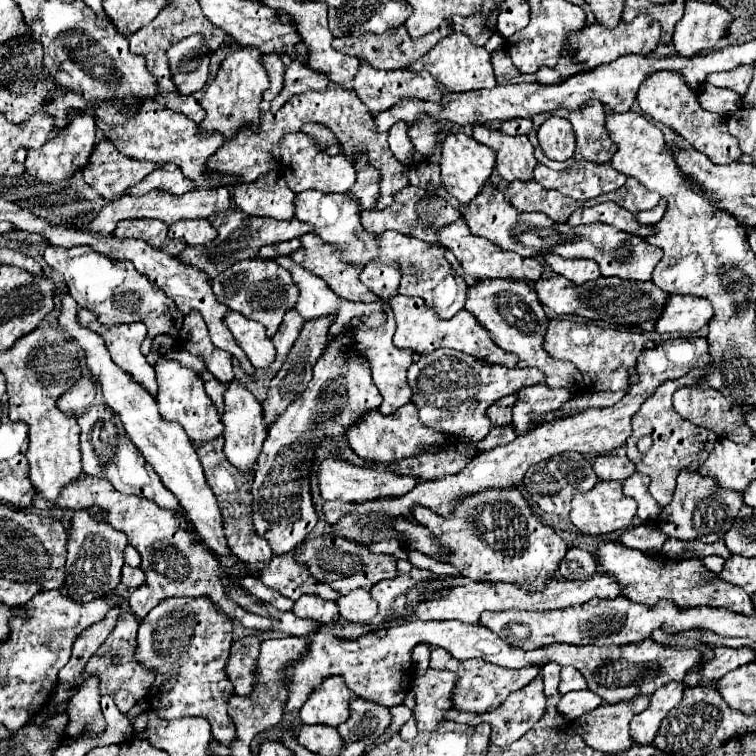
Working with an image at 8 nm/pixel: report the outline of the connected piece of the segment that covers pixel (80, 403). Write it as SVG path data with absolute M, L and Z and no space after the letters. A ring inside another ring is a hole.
M81 377L63 397L59 397L57 407L63 413L73 413L79 417L79 413L85 413L85 409L91 407L95 399L95 381L89 377Z

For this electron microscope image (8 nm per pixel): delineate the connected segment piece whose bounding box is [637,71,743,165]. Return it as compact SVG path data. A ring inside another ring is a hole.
M655 71L653 77L647 77L647 81L643 81L643 85L639 87L637 101L639 101L639 107L643 109L643 113L651 115L655 121L659 121L667 127L673 127L689 145L693 145L697 151L705 153L713 163L727 165L727 163L741 159L743 153L739 149L739 143L727 129L727 117L705 111L697 101L697 93L683 81L681 73Z

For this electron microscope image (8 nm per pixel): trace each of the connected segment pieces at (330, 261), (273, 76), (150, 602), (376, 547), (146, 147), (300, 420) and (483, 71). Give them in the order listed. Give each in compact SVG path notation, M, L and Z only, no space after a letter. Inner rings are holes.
M307 233L301 237L301 249L289 255L303 269L309 269L313 275L321 277L337 295L349 301L361 303L383 303L379 301L361 281L361 267L351 267L335 257L331 245L323 243L317 235Z
M269 53L269 55L263 55L263 65L267 69L267 75L269 75L269 89L265 91L265 99L267 103L271 103L279 91L283 89L283 73L285 73L285 65L281 61L281 57L277 53Z
M83 475L77 481L73 481L71 485L67 485L55 503L47 503L39 495L35 497L37 509L53 509L53 507L65 509L67 507L67 509L77 511L77 509L87 509L93 505L99 505L103 511L107 511L105 519L115 529L123 531L129 539L129 545L133 545L141 553L141 569L147 579L129 597L129 607L137 617L145 617L165 597L205 595L227 617L231 617L233 621L241 623L247 629L275 631L275 633L291 635L291 637L299 637L299 639L315 637L315 633L321 631L321 625L315 625L315 621L299 619L293 615L293 611L279 611L267 603L259 603L259 607L265 611L265 615L259 615L259 613L251 613L251 611L243 609L241 605L237 605L229 597L229 591L225 589L225 573L223 573L219 561L207 549L203 549L201 545L195 545L195 539L187 531L187 523L181 517L177 517L173 511L159 509L149 499L143 499L137 495L123 495L123 493L115 491L107 479Z
M387 539L387 541L381 541L381 543L373 543L373 545L369 545L369 549L371 549L371 553L389 553L389 555L407 559L407 553L399 547L397 539Z
M143 99L143 103L137 109L135 119L127 121L123 127L109 127L101 121L97 121L97 127L103 129L105 137L115 143L119 153L133 157L133 159L153 161L157 165L163 165L169 161L177 163L183 175L201 189L209 189L213 185L219 187L219 181L225 179L225 177L207 177L207 173L203 173L203 165L225 143L225 137L221 133L203 133L195 121L175 111L171 113L167 107L161 107L155 99L151 101Z
M345 335L325 349L313 367L313 379L303 395L269 427L269 435L255 463L255 481L251 487L253 527L269 541L273 553L295 549L319 521L309 485L309 473L315 465L315 449L325 441L345 441L349 425L381 405L369 363L355 353L343 353L349 351L349 345L351 339Z
M453 33L453 35L443 37L427 55L423 55L419 61L415 61L409 69L411 71L427 69L435 77L435 81L439 81L451 93L461 93L461 91L471 91L471 89L485 89L487 85L495 85L491 55L483 47L473 45L469 41L469 37L463 35L463 33Z

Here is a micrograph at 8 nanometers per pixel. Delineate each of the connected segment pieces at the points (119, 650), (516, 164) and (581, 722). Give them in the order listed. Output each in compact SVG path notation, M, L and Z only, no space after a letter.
M123 611L117 617L117 625L113 627L111 635L103 641L103 645L97 649L97 653L87 661L85 675L99 675L101 679L101 695L111 695L115 699L115 705L119 711L127 713L137 699L147 695L147 689L151 687L151 681L155 681L155 675L145 665L139 665L135 661L135 645L137 645L137 619L133 613Z
M475 125L473 139L495 151L497 171L505 181L529 181L533 177L537 159L533 155L531 141L525 135L511 137L485 125Z
M633 697L629 701L609 705L601 703L591 713L577 719L577 733L583 741L601 753L621 753L631 747L629 721L633 715L649 707L649 697Z

